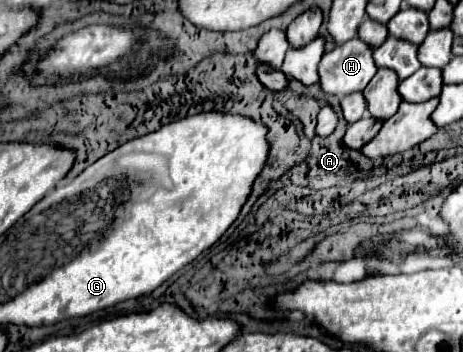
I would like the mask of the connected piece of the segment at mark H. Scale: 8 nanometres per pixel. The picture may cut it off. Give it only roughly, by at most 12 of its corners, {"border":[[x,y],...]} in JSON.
{"border":[[355,37],[325,53],[323,91],[363,91],[377,73],[375,47]]}

